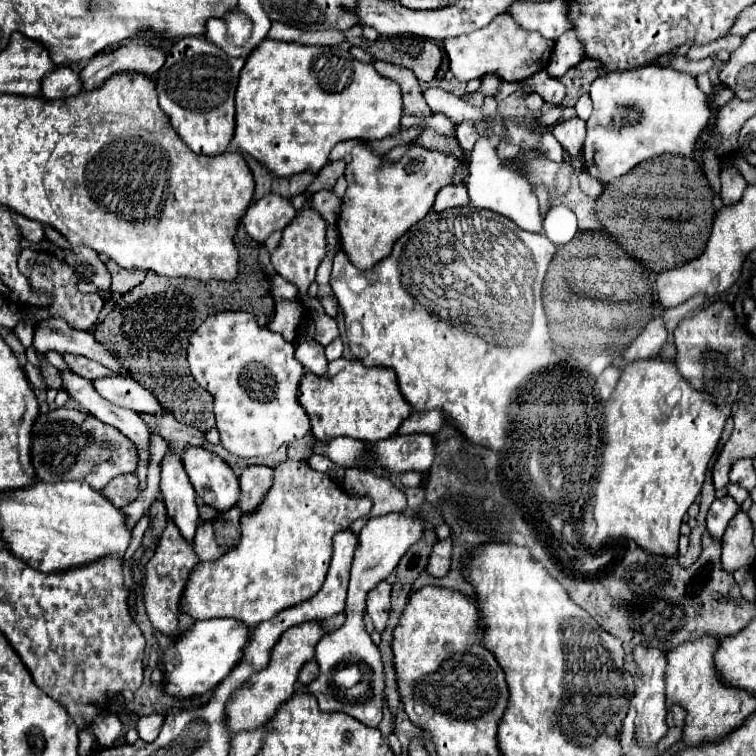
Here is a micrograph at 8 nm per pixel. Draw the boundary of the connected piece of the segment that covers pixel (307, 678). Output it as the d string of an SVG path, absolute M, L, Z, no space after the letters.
M310 659L310 661L302 667L302 671L300 671L300 675L298 675L298 681L300 681L300 685L308 685L308 683L312 683L316 677L318 677L318 663L316 663L314 659Z

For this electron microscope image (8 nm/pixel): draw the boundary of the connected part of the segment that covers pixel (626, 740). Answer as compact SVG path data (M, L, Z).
M630 707L626 719L624 719L624 729L622 729L622 735L620 735L620 741L624 747L630 747L632 745L632 737L634 737L634 717L636 717L636 709Z

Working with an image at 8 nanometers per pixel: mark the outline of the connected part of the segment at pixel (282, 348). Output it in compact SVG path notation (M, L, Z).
M224 311L208 317L198 331L190 335L188 363L194 379L200 387L214 395L214 415L216 429L220 433L220 445L242 459L256 455L270 455L282 445L292 445L310 431L310 419L296 401L296 389L304 373L302 363L294 357L294 343L288 343L278 333L260 327L256 317L246 311Z

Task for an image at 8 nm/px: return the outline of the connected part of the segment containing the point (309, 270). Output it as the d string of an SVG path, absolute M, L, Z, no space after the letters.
M304 207L298 217L282 231L282 241L272 255L272 267L290 283L298 287L300 293L306 293L308 285L316 277L316 269L326 257L326 221L312 207Z

